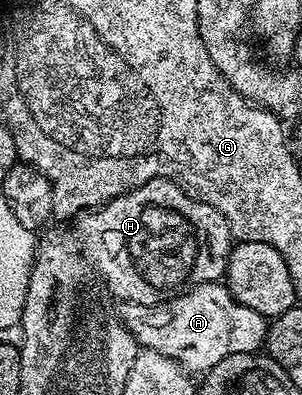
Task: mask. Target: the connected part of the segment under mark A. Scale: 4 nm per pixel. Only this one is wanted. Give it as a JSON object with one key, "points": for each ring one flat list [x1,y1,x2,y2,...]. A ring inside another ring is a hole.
{"points":[[220,281,185,289,183,293,156,305,125,304,123,309,122,320,132,332,137,346,174,359,192,375,207,373,230,355,257,352,268,335,269,322,266,318,238,303,227,284]]}

